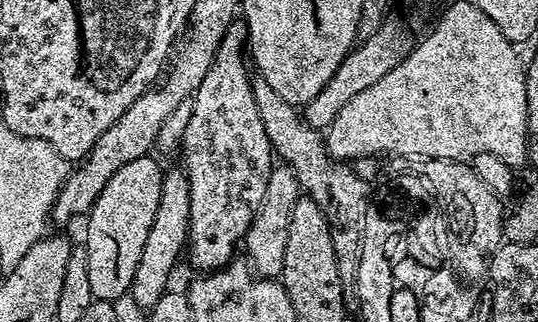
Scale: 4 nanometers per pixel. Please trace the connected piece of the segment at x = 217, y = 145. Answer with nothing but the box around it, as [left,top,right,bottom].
[181,19,273,271]

